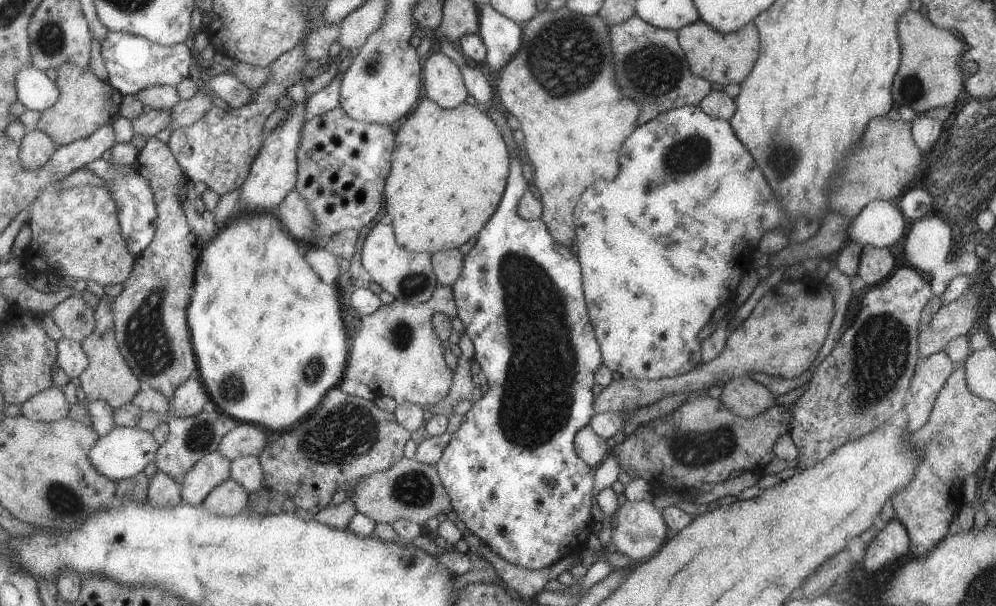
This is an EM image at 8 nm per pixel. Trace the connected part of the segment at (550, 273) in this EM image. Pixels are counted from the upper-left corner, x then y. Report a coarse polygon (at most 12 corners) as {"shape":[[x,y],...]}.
{"shape":[[518,211],[452,286],[489,390],[437,467],[492,552],[592,532],[600,346],[578,255]]}

